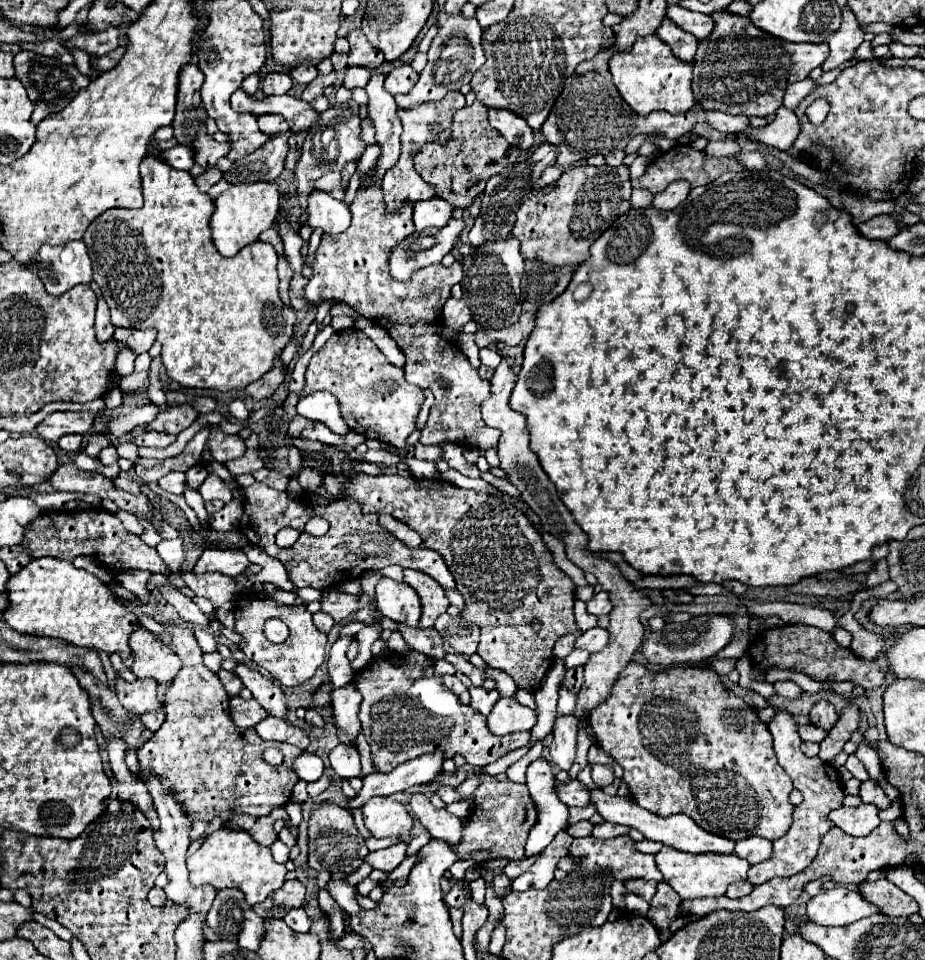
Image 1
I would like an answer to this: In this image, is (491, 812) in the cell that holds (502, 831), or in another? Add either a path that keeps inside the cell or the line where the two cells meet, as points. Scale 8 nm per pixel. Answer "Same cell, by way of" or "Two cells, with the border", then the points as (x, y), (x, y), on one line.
Same cell, by way of (501, 820)

